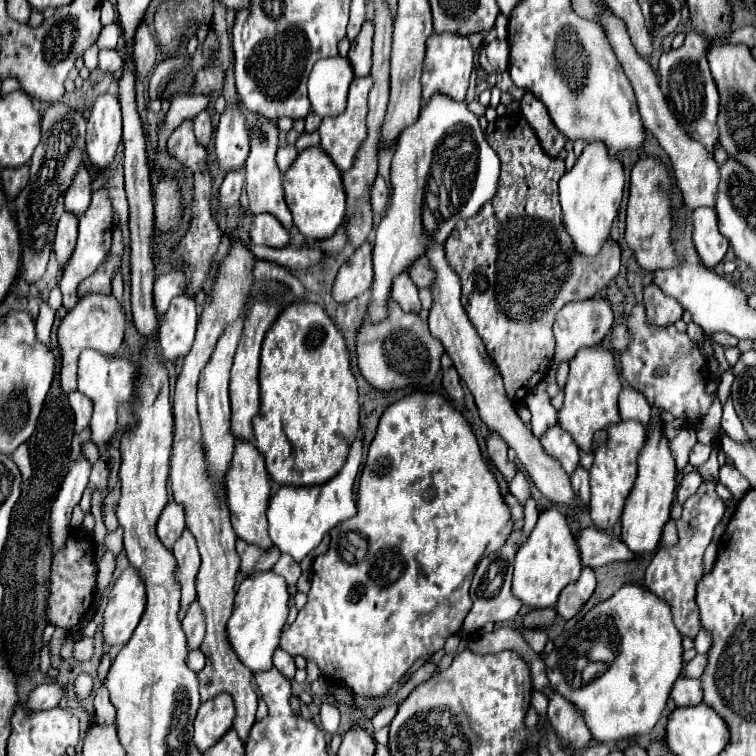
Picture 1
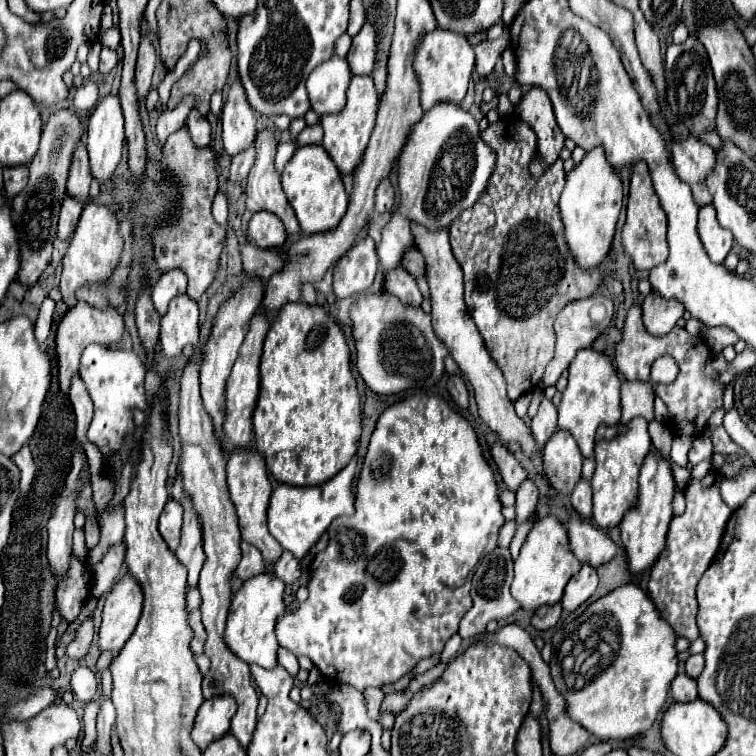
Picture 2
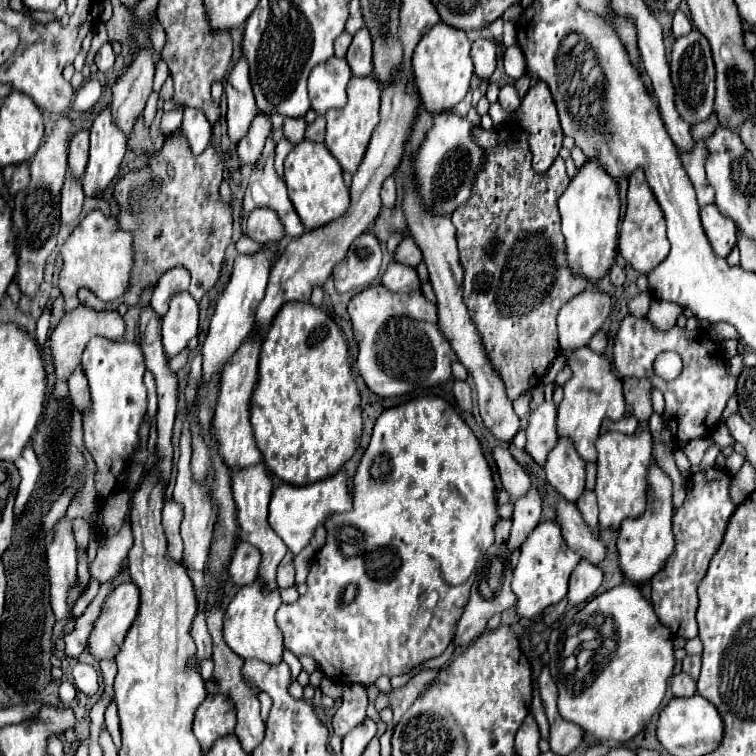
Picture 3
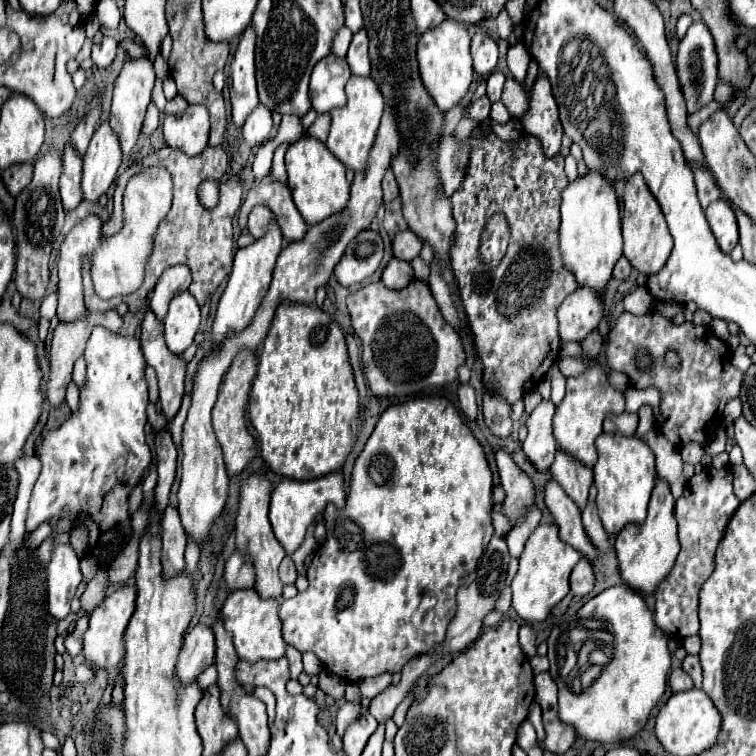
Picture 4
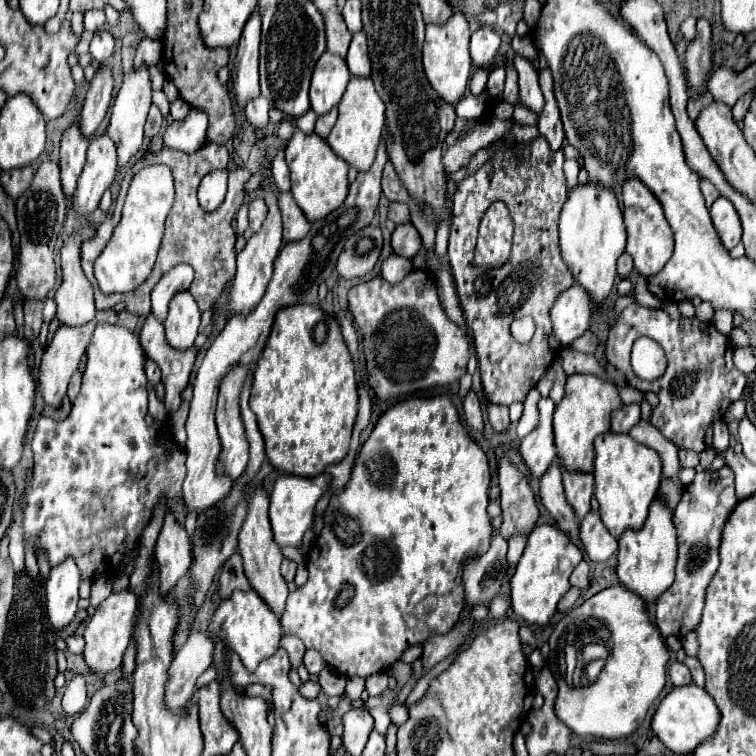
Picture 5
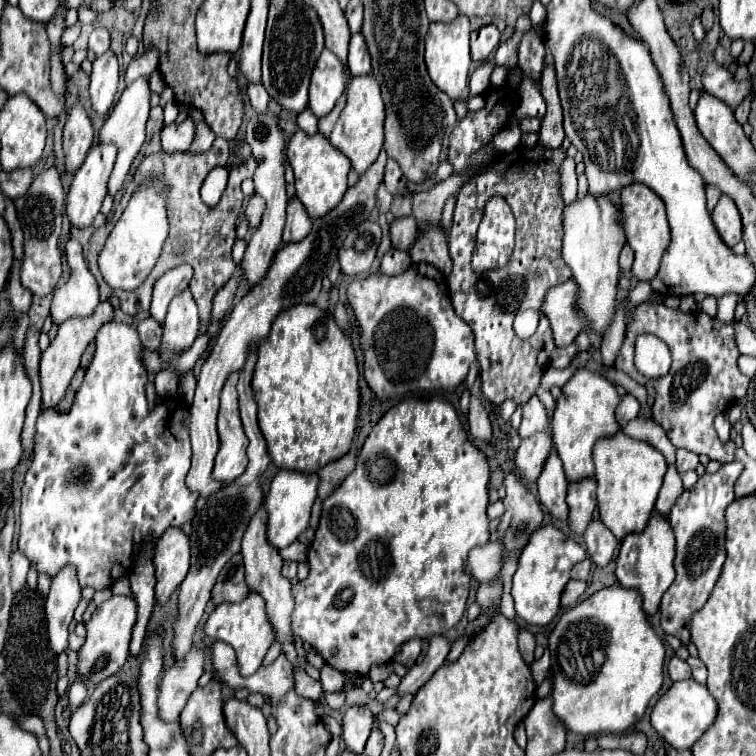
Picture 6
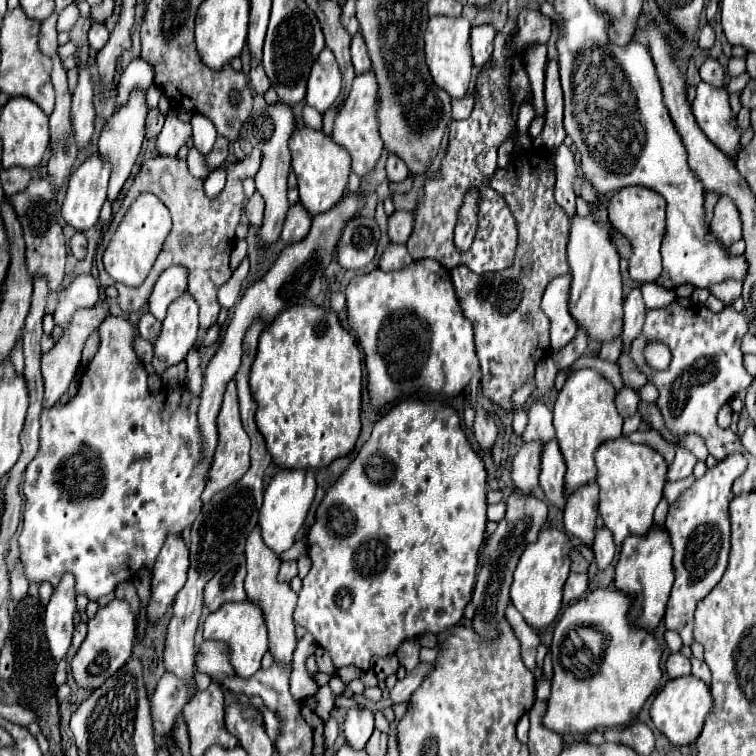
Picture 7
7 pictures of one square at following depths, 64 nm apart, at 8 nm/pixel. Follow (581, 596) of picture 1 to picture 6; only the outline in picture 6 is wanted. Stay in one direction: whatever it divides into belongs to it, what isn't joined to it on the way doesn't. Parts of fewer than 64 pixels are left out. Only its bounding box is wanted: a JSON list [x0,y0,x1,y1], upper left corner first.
[572,558,590,580]

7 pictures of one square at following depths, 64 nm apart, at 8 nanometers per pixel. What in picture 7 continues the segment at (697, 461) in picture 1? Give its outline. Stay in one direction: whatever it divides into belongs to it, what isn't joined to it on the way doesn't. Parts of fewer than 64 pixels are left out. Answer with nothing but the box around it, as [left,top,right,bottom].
[668,446,698,480]

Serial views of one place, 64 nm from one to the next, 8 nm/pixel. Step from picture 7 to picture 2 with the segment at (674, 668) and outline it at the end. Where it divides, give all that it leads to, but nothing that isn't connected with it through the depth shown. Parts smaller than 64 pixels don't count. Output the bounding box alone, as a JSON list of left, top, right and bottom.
[670,674,698,702]

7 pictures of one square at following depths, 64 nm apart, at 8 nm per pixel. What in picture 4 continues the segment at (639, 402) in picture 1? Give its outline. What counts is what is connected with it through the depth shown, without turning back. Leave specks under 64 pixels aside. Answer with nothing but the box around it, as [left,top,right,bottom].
[636,404,654,436]

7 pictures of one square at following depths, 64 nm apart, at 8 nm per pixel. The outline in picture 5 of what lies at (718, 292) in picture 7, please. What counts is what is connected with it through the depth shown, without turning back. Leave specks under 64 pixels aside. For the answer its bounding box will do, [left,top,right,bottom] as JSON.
[712,312,732,336]

